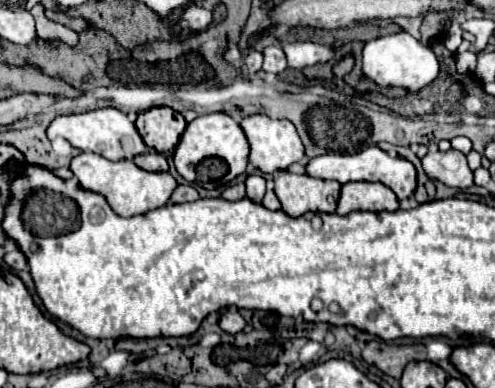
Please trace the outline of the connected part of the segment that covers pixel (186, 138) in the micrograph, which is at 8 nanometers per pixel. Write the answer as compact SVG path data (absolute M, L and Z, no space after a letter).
M209 113L209 115L201 115L195 121L191 121L185 129L185 133L181 135L181 141L173 153L173 161L175 161L175 169L179 171L179 175L189 181L195 187L203 187L205 191L215 191L215 189L225 189L235 177L239 177L241 173L245 173L247 163L249 163L249 141L241 129L241 125L229 117L227 113Z

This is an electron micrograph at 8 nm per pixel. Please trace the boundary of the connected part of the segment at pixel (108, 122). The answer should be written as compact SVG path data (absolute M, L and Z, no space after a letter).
M113 107L77 113L77 115L61 115L49 125L47 135L49 135L49 139L63 137L73 147L77 147L81 151L91 151L91 153L103 155L105 159L111 159L111 161L133 159L135 155L141 155L147 151L147 145L143 143L139 131L135 129L135 123L123 111L113 109Z

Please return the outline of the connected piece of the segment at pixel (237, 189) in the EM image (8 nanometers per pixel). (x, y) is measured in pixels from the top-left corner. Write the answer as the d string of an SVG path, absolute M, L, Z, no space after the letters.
M235 183L223 191L223 199L227 199L227 201L239 201L243 197L245 197L245 185L243 183Z

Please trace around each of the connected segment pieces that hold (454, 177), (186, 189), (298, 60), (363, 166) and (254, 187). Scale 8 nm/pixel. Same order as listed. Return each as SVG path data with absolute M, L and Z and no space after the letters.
M455 149L427 153L421 159L423 171L429 179L437 179L455 189L467 189L473 185L473 171L467 165L467 157Z
M179 185L173 195L171 195L171 203L187 203L187 201L197 201L199 193L191 187L191 185Z
M295 41L295 43L287 43L283 47L285 57L287 57L287 65L293 69L305 69L311 67L315 63L325 63L333 57L333 51L321 43L313 43L313 41Z
M377 145L367 147L359 153L353 155L321 155L321 157L313 157L307 167L305 167L305 175L311 177L321 177L321 179L333 179L343 183L349 181L379 181L383 185L387 185L401 201L411 197L415 187L417 187L417 173L413 163L409 163L407 159L401 157L389 157L383 149L379 149Z
M251 175L251 177L247 177L245 185L247 185L247 197L253 203L261 203L261 199L265 195L265 179L261 175Z

